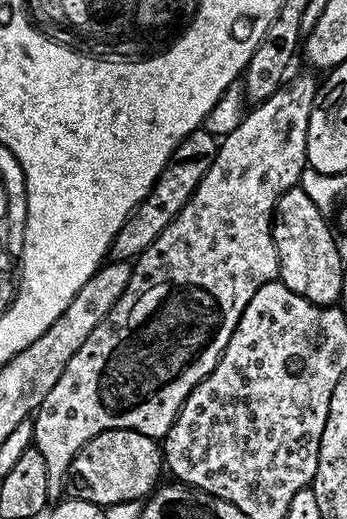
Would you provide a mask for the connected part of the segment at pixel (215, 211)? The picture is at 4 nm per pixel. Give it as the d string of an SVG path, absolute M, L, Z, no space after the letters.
M311 72L308 73L300 73L297 77L295 75L289 76L286 83L281 85L278 91L274 91L274 95L270 95L262 102L253 104L245 112L238 127L227 133L219 142L214 163L210 167L210 171L206 171L206 179L202 179L202 183L198 183L194 195L190 195L190 203L186 203L186 207L182 207L182 211L178 211L174 223L170 223L170 227L166 227L166 231L162 231L162 235L158 235L158 239L154 239L154 243L150 243L150 247L146 247L146 251L142 251L140 257L136 258L132 265L130 283L126 287L122 299L118 299L118 303L114 303L114 307L106 315L106 319L102 319L102 323L98 323L98 327L94 327L94 331L90 331L90 339L86 339L86 343L82 343L82 347L78 347L78 351L74 351L74 359L70 359L70 363L66 363L66 371L62 371L58 383L54 383L50 395L46 395L46 399L42 399L32 421L32 439L34 447L38 451L42 451L42 459L46 459L49 498L56 499L61 496L59 493L66 489L68 468L74 455L78 455L78 451L82 451L82 447L86 443L90 443L90 439L94 439L94 435L102 435L102 431L110 431L111 429L133 429L147 437L163 439L170 431L170 427L174 423L182 403L190 395L190 391L194 391L194 387L198 383L202 383L202 379L206 379L206 375L210 375L210 371L214 371L226 343L230 343L230 335L234 335L234 327L238 327L238 319L242 315L242 311L246 311L246 303L250 303L250 299L254 299L254 291L258 291L258 287L262 287L267 281L277 280L280 268L272 238L272 222L276 212L276 201L288 189L299 186L302 171L308 165L308 152L306 151L308 120L316 102L318 88L318 81L311 77L311 75L313 76Z

